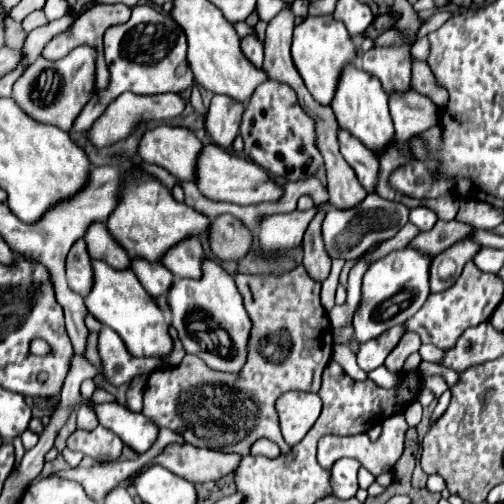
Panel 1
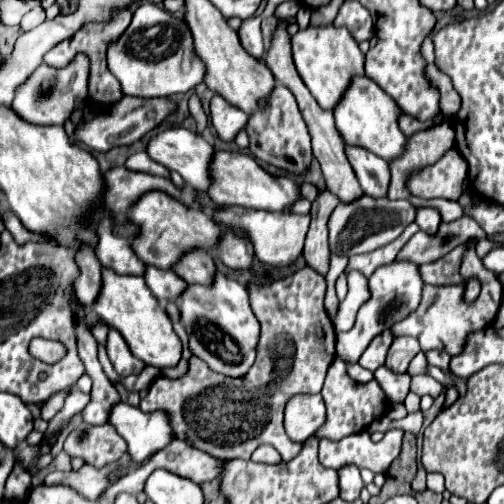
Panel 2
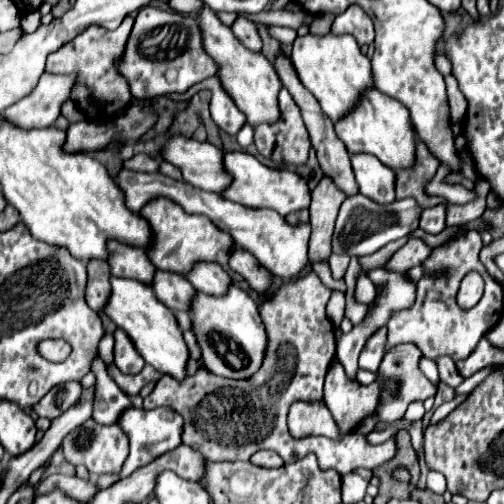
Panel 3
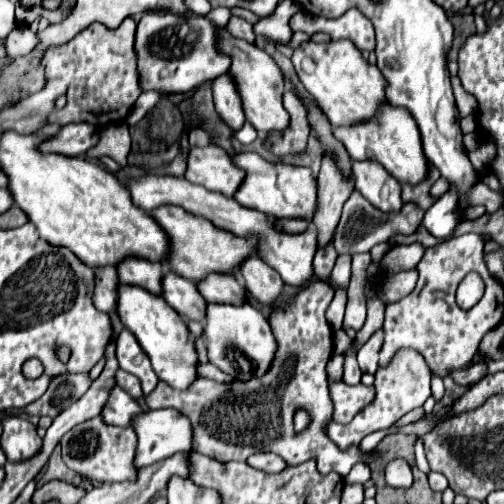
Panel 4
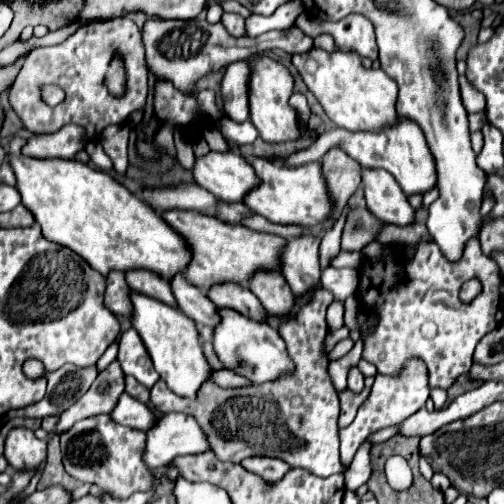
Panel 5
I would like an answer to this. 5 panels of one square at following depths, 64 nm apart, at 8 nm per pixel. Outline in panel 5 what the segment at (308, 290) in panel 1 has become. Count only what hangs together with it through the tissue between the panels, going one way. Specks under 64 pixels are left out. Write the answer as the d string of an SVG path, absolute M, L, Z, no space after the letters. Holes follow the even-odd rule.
M324 288L312 292L312 300L296 316L280 326L288 354L296 364L296 372L288 380L276 384L252 384L248 388L224 390L214 382L204 384L198 400L184 400L170 392L164 380L152 386L150 402L162 412L184 412L198 420L204 428L212 450L220 460L240 462L250 456L272 456L284 460L290 468L304 468L314 476L332 476L342 472L338 416L340 400L328 374L328 358L322 352L326 326L326 308L332 294Z

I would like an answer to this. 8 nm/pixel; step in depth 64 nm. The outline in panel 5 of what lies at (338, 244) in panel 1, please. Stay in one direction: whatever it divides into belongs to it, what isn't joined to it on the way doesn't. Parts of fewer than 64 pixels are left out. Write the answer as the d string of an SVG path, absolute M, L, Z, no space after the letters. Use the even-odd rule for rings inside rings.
M358 188L352 198L348 200L352 204L352 212L348 216L348 222L344 226L342 234L342 250L362 250L364 244L374 240L374 234L382 228L380 220L376 220L364 204L364 190Z

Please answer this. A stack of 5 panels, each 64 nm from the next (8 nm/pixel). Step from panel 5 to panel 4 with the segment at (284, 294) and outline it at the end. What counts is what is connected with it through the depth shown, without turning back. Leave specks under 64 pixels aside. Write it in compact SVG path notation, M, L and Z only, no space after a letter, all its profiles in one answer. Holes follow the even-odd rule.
M252 258L242 264L242 276L248 292L266 306L276 306L284 294L284 280L260 258Z

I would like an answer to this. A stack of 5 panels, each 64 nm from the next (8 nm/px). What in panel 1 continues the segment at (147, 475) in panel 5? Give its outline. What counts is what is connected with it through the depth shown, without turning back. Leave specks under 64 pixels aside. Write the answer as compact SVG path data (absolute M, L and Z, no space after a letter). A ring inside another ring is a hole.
M98 426L94 430L76 430L68 440L66 448L74 452L82 452L84 456L94 458L96 462L108 462L116 460L124 448L124 442L120 436L116 436L112 430Z

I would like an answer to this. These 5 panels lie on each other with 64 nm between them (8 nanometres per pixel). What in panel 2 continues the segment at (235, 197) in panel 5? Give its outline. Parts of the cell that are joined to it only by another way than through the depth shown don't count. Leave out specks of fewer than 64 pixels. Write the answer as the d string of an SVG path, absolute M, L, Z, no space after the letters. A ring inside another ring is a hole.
M170 128L158 136L154 136L148 144L148 150L152 160L164 164L168 170L176 170L184 182L192 188L196 188L198 192L208 192L210 184L212 184L212 176L210 176L210 166L212 166L212 158L214 158L214 146L208 144L202 136L186 130L186 128Z

